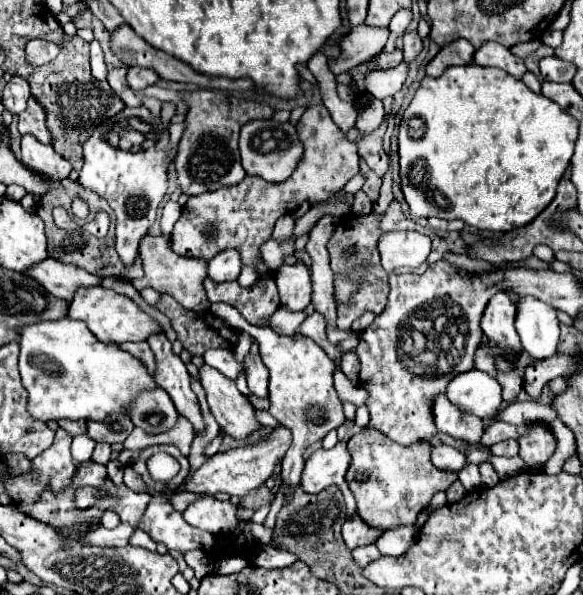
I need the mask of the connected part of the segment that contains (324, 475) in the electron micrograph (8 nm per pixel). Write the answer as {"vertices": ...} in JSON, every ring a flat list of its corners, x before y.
{"vertices":[[340,442,330,450,316,450,304,464,300,488,306,494,318,494,324,488,336,484,342,490,347,508,347,517,351,517,357,510,356,501,352,492,348,490,348,484,344,480,344,474,348,470,350,456,346,450,346,444]]}

